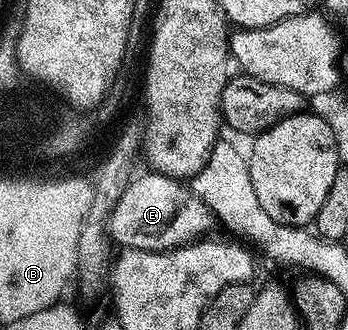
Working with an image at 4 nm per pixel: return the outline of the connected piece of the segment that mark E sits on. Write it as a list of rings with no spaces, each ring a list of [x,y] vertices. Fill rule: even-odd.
[[[150,171],[148,175],[139,178],[137,176],[125,185],[113,213],[107,219],[107,231],[114,245],[124,246],[126,249],[141,248],[144,252],[168,252],[200,241],[208,233],[205,231],[215,224],[213,211],[197,197],[197,193],[188,183],[172,176],[163,176],[159,172]]]

